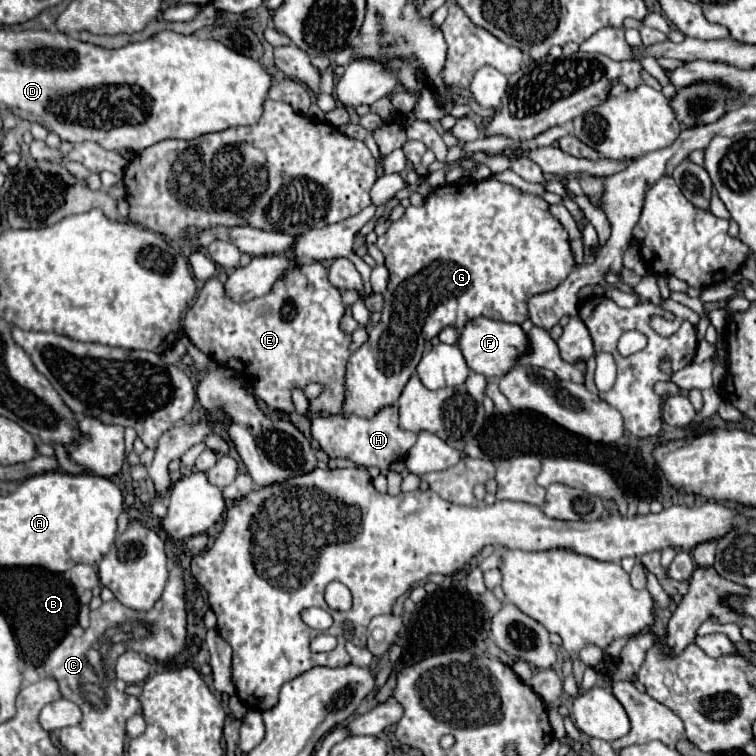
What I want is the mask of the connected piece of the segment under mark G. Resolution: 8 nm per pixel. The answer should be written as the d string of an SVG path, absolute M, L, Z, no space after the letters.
M482 180L482 182L466 182L466 184L446 184L440 186L436 190L432 190L422 206L408 206L402 214L400 220L392 222L386 230L384 236L378 238L376 246L380 248L380 252L386 258L386 268L390 272L390 284L384 292L384 308L382 308L382 320L370 328L368 332L368 340L350 356L348 360L348 368L346 368L346 390L348 396L344 398L344 412L348 414L358 414L358 416L372 416L376 414L380 408L394 404L406 382L410 380L410 376L414 374L422 350L424 350L424 342L432 340L434 336L438 336L438 332L446 326L458 326L462 328L468 320L478 318L478 316L486 316L492 320L502 320L502 322L516 322L522 324L526 320L526 300L534 294L540 294L542 290L554 290L574 268L574 260L572 260L572 250L570 250L570 242L568 242L568 234L562 228L562 224L550 216L548 212L548 204L532 194L522 194L522 192L512 192L512 186L502 184L498 180Z

